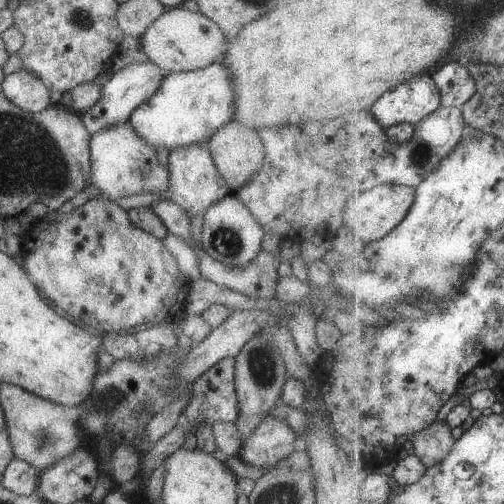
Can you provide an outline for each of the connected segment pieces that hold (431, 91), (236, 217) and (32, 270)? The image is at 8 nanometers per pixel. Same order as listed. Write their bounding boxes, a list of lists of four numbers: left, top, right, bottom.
[[371,73,441,129],[199,192,264,269],[21,195,190,334]]

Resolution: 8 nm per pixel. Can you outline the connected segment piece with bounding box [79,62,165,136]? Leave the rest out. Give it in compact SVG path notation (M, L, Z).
M151 62L132 63L121 68L121 70L117 70L100 88L99 99L90 108L79 114L79 118L87 133L90 136L95 135L101 130L109 129L112 125L118 126L128 121L131 112L139 104L146 102L157 91L164 74L165 72Z

